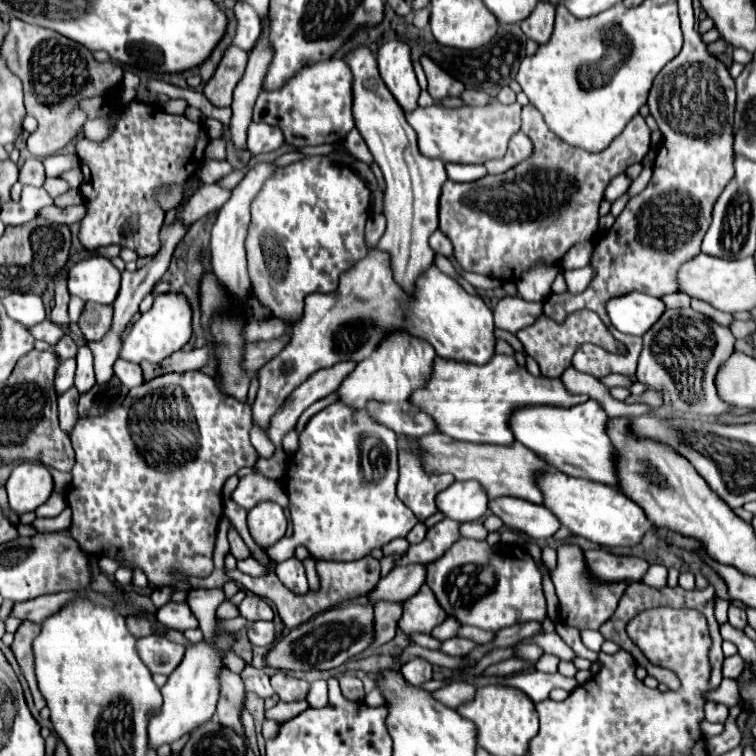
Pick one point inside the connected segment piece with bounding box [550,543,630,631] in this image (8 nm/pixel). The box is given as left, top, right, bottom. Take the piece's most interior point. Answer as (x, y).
(582, 605)

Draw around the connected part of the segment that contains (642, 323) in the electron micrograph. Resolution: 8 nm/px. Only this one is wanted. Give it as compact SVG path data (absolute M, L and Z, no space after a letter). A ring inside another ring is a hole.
M628 293L608 303L608 315L620 333L644 335L666 311L662 299L644 293Z

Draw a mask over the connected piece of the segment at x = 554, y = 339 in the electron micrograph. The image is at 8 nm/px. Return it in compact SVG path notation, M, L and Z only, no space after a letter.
M584 309L584 311L578 311L578 313L572 313L566 323L556 323L556 321L550 321L546 315L542 315L534 325L522 329L516 333L516 337L520 339L520 343L524 345L526 353L540 365L540 371L544 377L560 377L562 371L566 367L570 367L570 361L572 361L572 355L576 353L576 347L580 343L586 343L586 341L596 341L596 337L612 337L612 333L608 331L608 327L602 323L602 319Z

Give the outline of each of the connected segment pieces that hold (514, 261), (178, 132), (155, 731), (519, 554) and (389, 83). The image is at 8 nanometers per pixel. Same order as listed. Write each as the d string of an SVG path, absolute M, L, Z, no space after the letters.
M532 105L522 109L522 131L534 143L534 155L526 163L516 165L504 175L486 175L474 183L446 181L438 205L440 231L454 245L454 261L466 271L496 277L500 281L518 281L536 259L542 259L544 263L560 261L572 245L588 241L598 231L598 207L604 199L604 189L610 179L618 173L624 173L632 163L642 161L650 151L650 129L640 113L636 113L636 117L632 117L632 121L626 125L624 133L620 133L608 145L608 149L600 153L588 153L558 139L544 123L540 111Z
M130 101L120 111L110 135L104 141L92 141L84 133L76 137L76 153L80 157L84 183L80 185L80 193L86 201L86 217L80 223L80 243L86 249L96 249L104 245L122 245L132 251L140 259L154 257L160 249L160 227L164 223L166 211L160 207L156 199L156 189L166 185L182 185L188 177L192 177L198 167L204 163L204 149L208 145L208 133L202 123L194 123L184 115L170 115L162 107L142 101Z
M220 621L216 623L216 641L200 641L194 643L186 649L186 655L182 663L174 669L172 675L168 675L166 685L160 689L164 697L164 705L156 717L150 719L148 723L148 737L150 737L150 747L158 749L162 743L172 743L180 739L184 733L196 729L198 725L206 723L214 711L216 703L220 697L220 671L226 669L224 665L224 653L228 653L234 645L234 633L226 631Z
M462 537L452 545L440 559L426 565L428 577L426 583L434 591L438 603L448 615L454 615L462 625L476 625L486 631L500 631L502 627L524 623L524 621L542 621L546 617L546 599L542 591L542 571L532 555L516 545L498 543L488 545L486 541Z
M388 41L380 47L378 55L378 69L382 75L382 81L392 91L400 107L410 113L418 107L418 95L420 85L416 81L416 73L412 69L410 61L410 47L402 41Z

